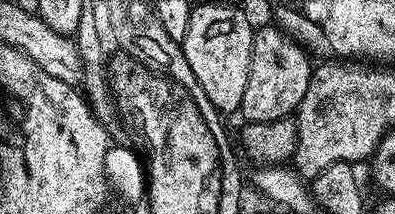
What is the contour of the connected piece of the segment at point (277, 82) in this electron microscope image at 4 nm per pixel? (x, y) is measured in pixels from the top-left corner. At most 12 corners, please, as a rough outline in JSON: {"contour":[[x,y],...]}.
{"contour":[[281,27],[252,42],[243,121],[293,117],[312,63]]}

